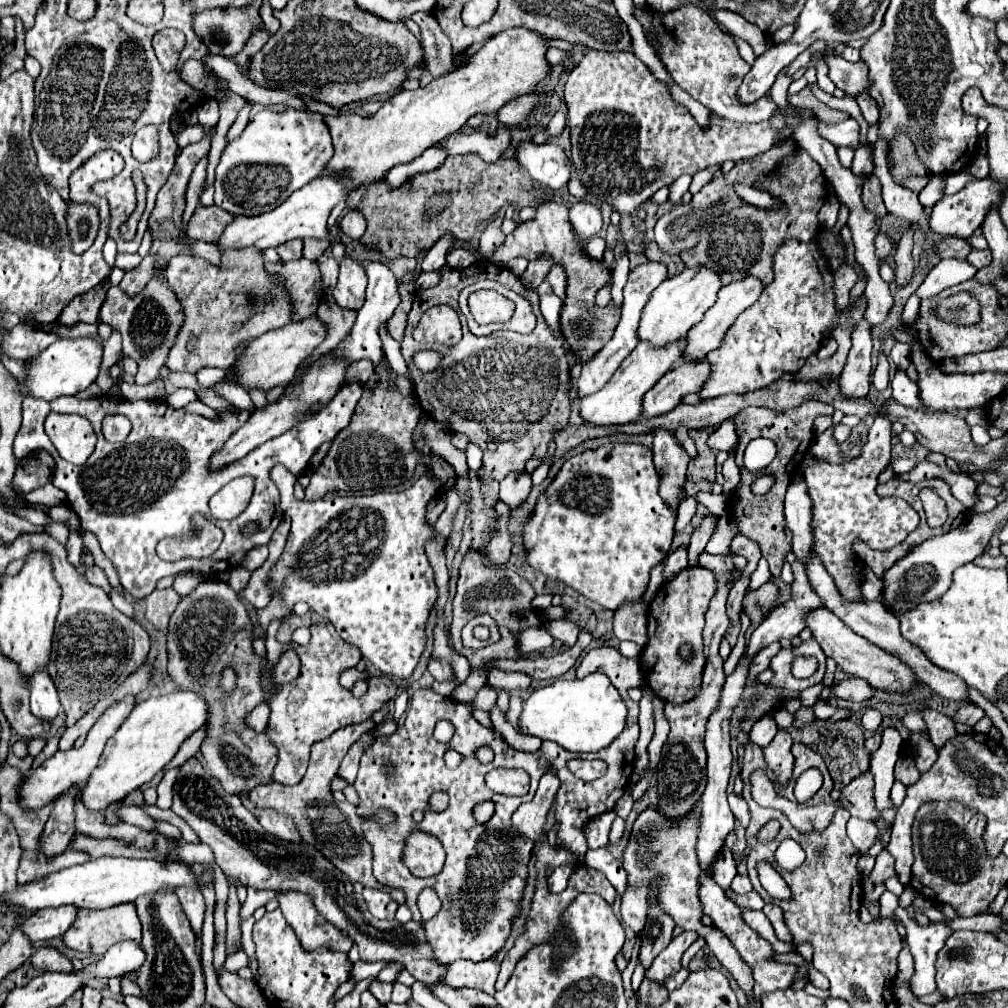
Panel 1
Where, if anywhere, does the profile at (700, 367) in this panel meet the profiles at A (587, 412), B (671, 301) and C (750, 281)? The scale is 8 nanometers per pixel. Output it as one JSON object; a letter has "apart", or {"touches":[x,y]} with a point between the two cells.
{"A":{"touches":[651,388]},"B":"apart","C":{"touches":[694,359]}}

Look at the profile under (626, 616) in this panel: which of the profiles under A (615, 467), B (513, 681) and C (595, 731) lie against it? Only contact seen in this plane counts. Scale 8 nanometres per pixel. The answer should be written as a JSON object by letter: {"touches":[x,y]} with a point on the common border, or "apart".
{"A":{"touches":[628,600]},"B":"apart","C":"apart"}

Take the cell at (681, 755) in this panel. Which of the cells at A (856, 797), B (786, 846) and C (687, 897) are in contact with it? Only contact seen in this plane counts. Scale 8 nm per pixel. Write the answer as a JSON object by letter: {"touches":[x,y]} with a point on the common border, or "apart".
{"A":"apart","B":"apart","C":{"touches":[671,818]}}

